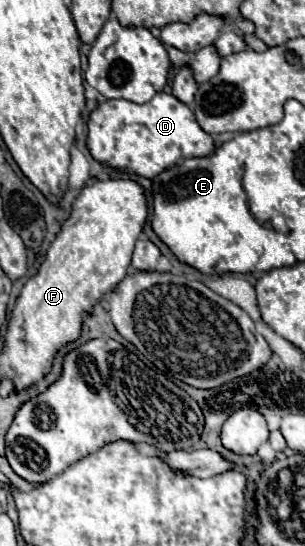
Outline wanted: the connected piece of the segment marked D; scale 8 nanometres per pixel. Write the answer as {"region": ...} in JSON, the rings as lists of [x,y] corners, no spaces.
{"region":[[[166,92],[156,94],[146,104],[106,100],[90,114],[88,130],[88,148],[98,162],[146,178],[156,178],[182,158],[210,156],[216,148],[216,140],[198,126],[194,112]]]}

